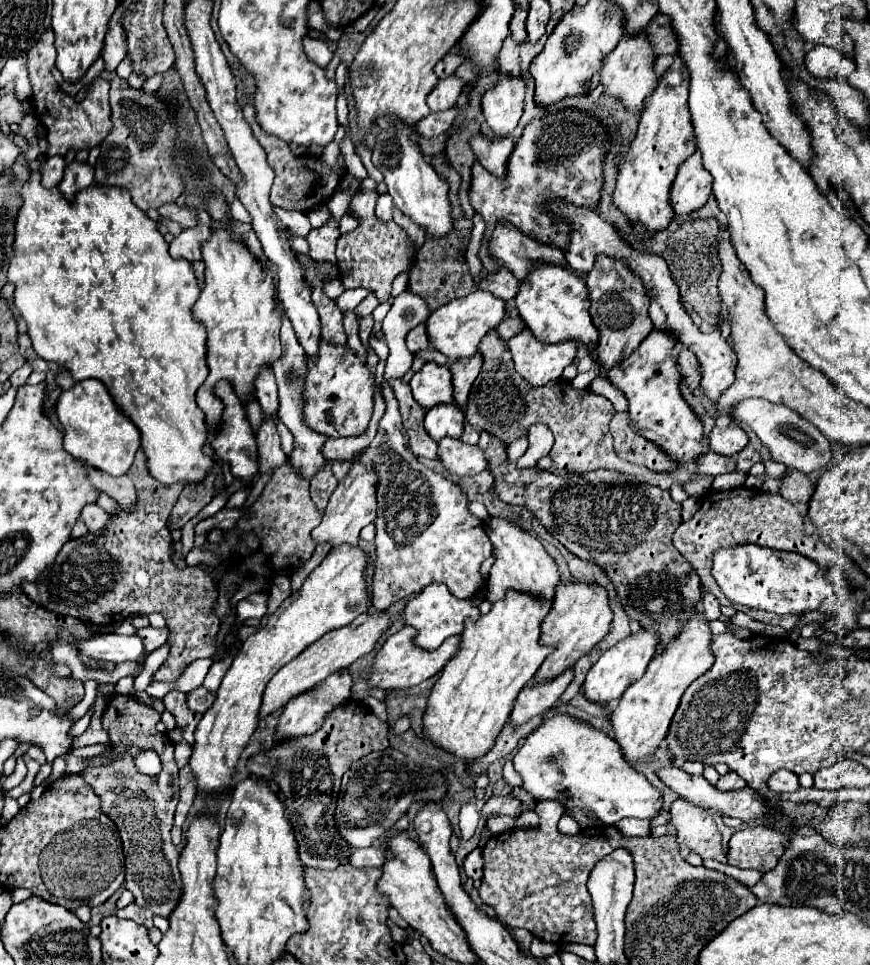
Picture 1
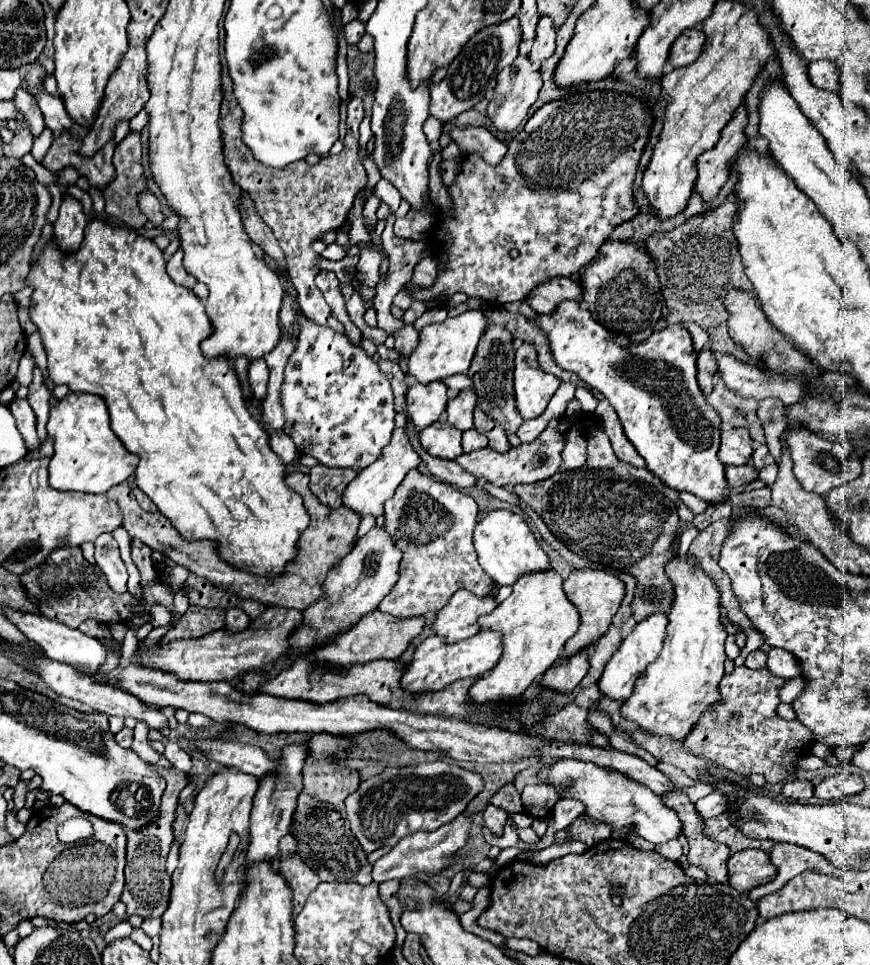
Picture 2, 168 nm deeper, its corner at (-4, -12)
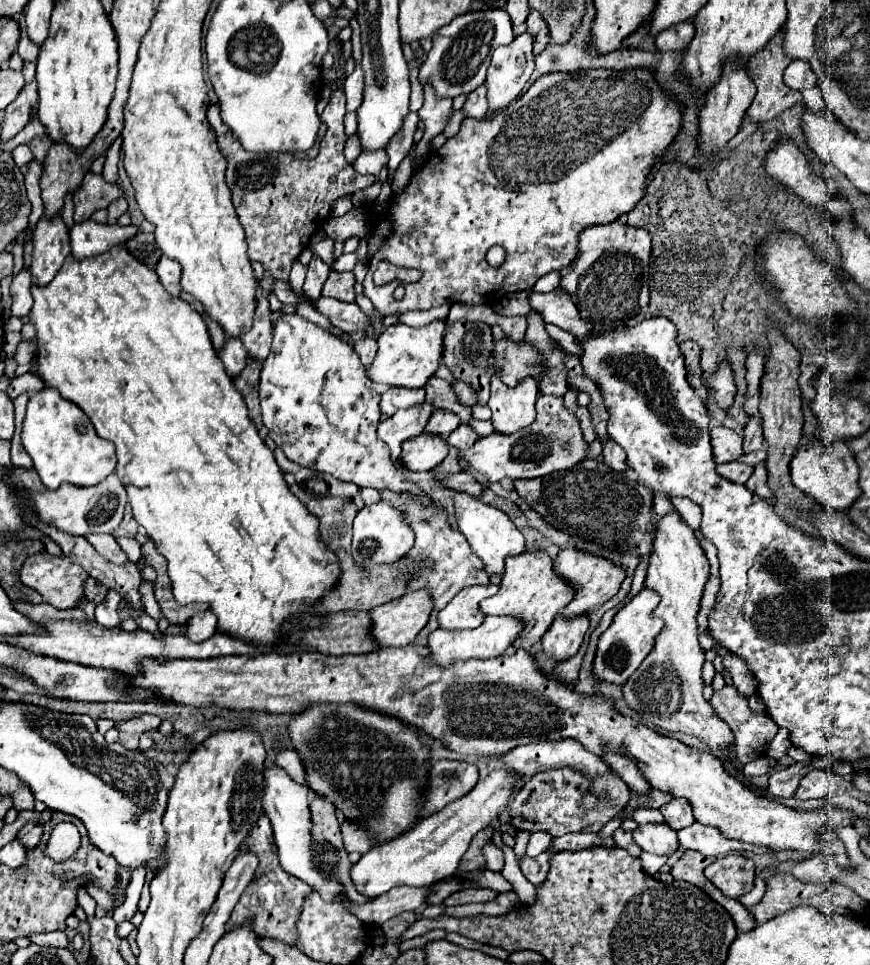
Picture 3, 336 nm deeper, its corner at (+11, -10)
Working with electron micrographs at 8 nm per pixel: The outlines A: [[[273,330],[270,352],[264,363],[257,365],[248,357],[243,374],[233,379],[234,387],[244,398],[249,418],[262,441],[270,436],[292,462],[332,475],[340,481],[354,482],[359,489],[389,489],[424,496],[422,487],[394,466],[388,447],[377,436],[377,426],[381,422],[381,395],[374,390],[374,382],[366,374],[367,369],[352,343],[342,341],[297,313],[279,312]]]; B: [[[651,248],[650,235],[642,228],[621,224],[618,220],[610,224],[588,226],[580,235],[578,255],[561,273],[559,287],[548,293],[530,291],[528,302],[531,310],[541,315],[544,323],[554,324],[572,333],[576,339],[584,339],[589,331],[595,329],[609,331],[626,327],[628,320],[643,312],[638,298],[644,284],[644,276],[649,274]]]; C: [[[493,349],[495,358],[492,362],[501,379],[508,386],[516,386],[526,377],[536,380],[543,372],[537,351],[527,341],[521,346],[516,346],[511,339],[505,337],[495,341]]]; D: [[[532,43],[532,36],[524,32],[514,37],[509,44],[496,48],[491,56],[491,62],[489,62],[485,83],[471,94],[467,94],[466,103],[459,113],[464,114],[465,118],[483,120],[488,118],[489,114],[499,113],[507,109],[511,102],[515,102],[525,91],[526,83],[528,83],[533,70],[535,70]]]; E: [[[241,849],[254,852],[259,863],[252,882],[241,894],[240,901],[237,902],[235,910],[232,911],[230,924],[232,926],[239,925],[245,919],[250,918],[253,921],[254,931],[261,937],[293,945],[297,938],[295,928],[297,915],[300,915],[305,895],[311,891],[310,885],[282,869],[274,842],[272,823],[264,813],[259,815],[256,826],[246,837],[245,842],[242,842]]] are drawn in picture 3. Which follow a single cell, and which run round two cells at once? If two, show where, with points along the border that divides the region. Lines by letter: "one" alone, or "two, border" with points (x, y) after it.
A: two, border (261, 365), (258, 375), (258, 401), (261, 419), (269, 435)
B: two, border (558, 287), (561, 287), (570, 296), (571, 302), (578, 314), (589, 321), (595, 328)
C: one
D: two, border (484, 83), (486, 98), (489, 113)
E: one

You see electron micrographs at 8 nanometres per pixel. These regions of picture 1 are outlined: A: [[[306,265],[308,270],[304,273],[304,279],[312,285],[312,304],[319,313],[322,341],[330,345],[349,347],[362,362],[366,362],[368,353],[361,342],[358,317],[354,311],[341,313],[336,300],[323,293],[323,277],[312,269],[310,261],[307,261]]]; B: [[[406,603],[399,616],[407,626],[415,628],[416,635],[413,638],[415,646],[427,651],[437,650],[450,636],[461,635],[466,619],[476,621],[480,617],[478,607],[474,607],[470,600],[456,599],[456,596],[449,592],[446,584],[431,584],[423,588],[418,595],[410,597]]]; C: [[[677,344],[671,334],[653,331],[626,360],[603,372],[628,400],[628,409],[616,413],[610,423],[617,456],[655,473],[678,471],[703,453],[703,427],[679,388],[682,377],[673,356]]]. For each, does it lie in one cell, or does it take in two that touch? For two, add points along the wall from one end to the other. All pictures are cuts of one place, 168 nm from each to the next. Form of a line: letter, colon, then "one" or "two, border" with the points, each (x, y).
A: two, border (344, 313), (342, 322), (347, 346)
B: one
C: two, border (627, 409), (630, 425), (640, 435), (656, 443), (675, 462), (681, 465)

